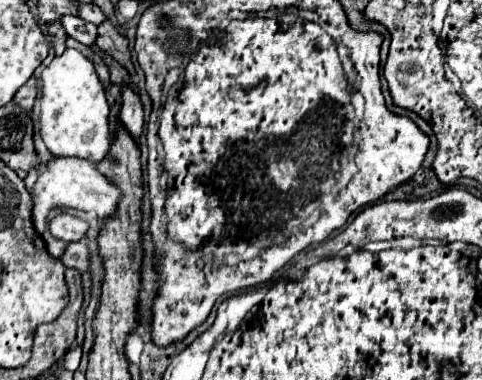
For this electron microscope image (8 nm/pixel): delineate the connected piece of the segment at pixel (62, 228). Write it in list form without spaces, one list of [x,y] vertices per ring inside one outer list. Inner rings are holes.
[[[60,212],[56,218],[50,220],[48,230],[52,232],[52,236],[56,236],[64,242],[80,242],[88,232],[88,222],[72,216],[72,214]]]

